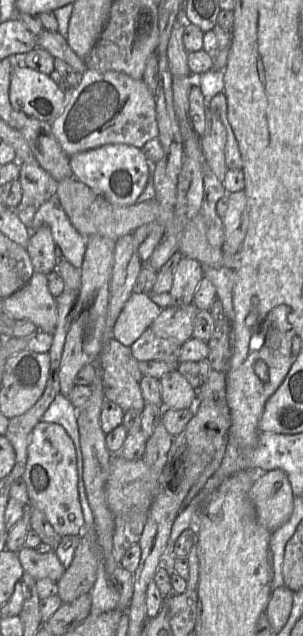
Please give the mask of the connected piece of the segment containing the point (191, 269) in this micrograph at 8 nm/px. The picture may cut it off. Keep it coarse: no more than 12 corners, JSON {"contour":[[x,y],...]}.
{"contour":[[183,256],[174,272],[170,306],[193,303],[203,265]]}

